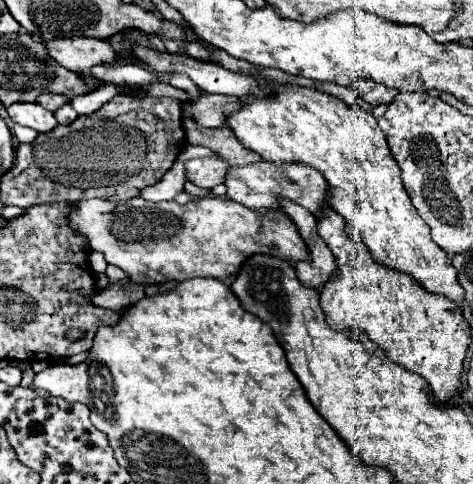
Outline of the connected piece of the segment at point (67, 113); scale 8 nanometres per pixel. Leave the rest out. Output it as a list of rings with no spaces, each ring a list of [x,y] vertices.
[[[66,103],[64,107],[60,107],[60,109],[54,113],[54,117],[56,117],[56,121],[58,121],[60,125],[68,125],[68,123],[72,123],[72,121],[78,117],[78,113]]]

